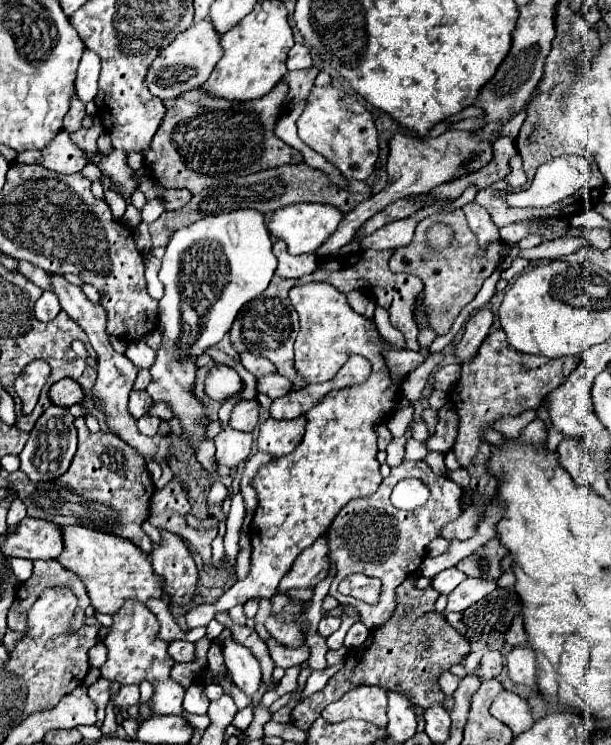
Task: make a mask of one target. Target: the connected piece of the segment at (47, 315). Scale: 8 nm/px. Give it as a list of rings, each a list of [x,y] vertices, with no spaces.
[[[44,291],[42,297],[36,301],[34,305],[34,315],[40,319],[40,321],[50,321],[54,319],[58,313],[62,311],[60,303],[58,303],[58,297],[52,293],[52,291]]]

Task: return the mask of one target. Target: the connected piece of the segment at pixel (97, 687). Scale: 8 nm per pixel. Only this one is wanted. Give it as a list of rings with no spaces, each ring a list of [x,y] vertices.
[[[98,679],[94,685],[88,689],[88,697],[96,703],[98,707],[98,721],[104,721],[104,709],[106,709],[106,695],[110,697],[110,683],[106,679]]]

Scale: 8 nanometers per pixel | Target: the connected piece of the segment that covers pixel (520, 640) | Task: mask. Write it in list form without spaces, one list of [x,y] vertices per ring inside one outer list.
[[[518,615],[514,621],[512,621],[512,627],[508,629],[506,633],[506,641],[516,647],[516,645],[524,645],[528,639],[526,639],[526,629],[524,629],[524,619]]]

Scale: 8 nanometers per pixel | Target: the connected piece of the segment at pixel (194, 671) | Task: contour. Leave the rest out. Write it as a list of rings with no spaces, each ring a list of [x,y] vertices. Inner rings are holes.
[[[204,635],[200,641],[194,643],[196,645],[196,657],[194,657],[194,661],[174,663],[170,675],[184,689],[188,689],[190,685],[198,683],[204,677],[204,671],[208,669],[208,649],[210,649],[210,643],[212,643],[212,639],[208,635]]]

